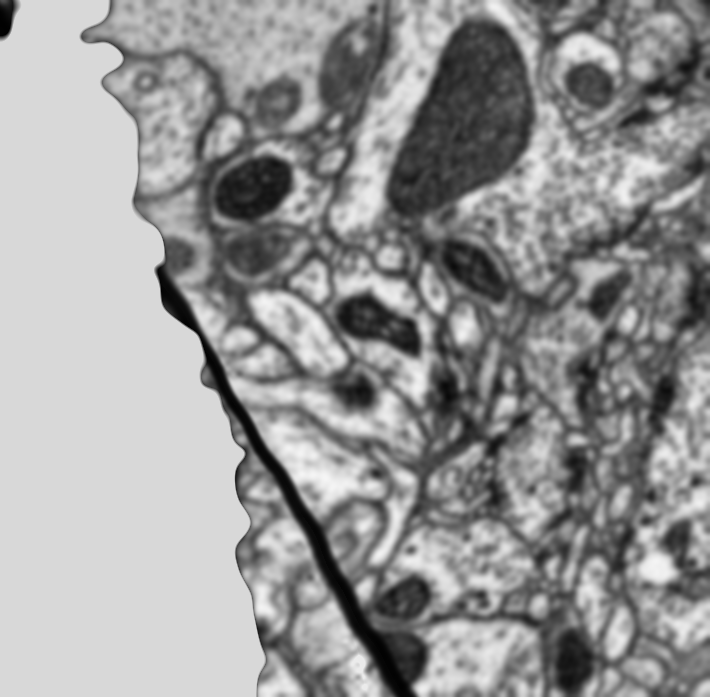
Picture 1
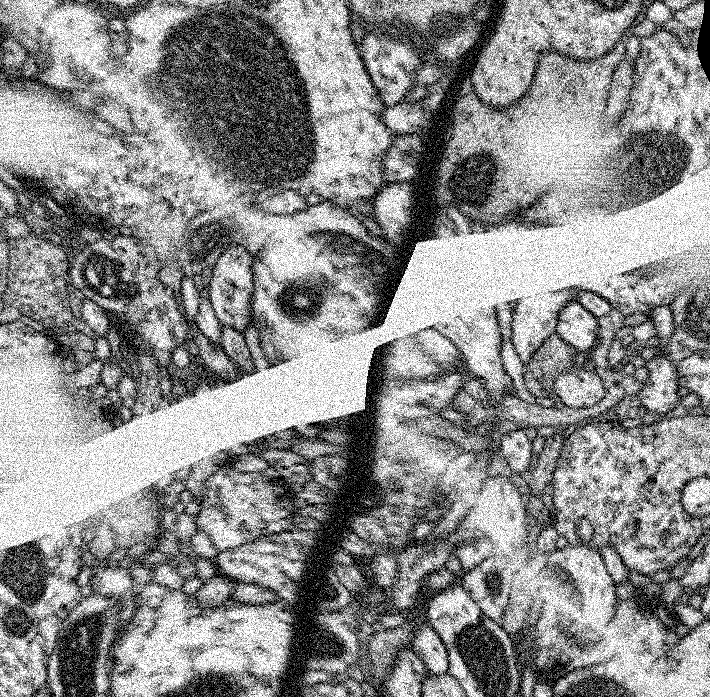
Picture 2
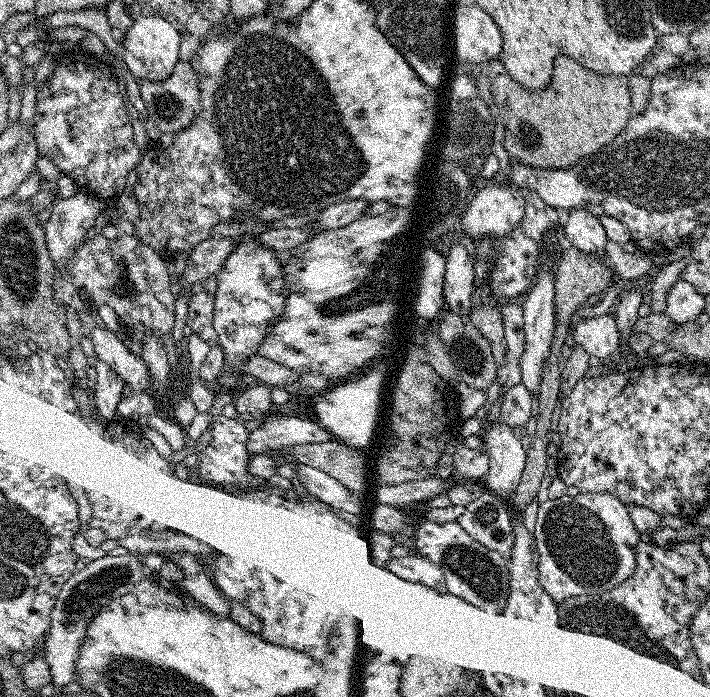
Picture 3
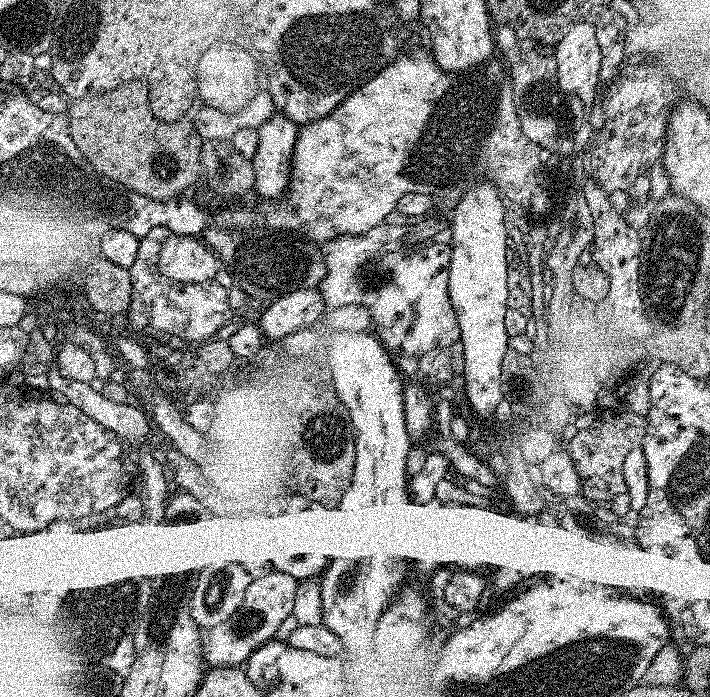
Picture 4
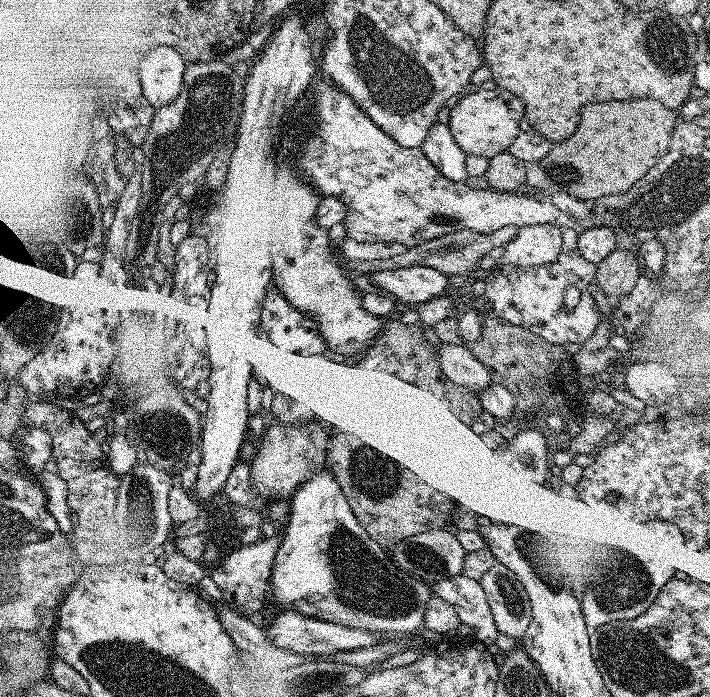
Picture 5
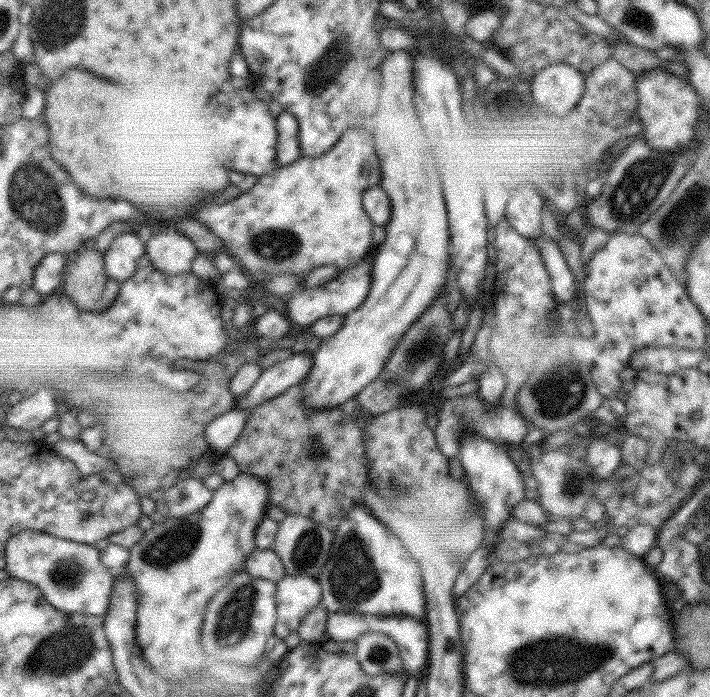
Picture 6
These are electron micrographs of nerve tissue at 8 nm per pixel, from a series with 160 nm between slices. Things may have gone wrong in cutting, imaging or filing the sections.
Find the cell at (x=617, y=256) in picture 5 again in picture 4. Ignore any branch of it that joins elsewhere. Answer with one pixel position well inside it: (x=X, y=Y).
(x=109, y=287)

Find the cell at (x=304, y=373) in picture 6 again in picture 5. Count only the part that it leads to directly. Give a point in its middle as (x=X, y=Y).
(x=457, y=362)

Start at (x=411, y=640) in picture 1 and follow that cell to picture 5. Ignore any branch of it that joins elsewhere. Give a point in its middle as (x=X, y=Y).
(x=152, y=650)

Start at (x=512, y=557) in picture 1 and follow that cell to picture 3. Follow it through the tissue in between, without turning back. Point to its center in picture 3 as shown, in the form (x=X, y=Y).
(x=296, y=608)

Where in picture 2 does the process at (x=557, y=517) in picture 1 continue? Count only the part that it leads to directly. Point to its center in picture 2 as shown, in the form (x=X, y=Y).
(x=246, y=503)

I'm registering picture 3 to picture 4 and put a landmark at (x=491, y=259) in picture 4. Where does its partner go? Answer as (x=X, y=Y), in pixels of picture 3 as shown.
(x=236, y=287)

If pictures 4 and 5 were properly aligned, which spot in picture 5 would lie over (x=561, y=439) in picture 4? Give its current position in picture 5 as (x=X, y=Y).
(x=140, y=478)

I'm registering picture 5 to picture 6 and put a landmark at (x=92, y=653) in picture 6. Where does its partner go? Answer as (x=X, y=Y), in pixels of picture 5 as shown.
(x=604, y=655)

